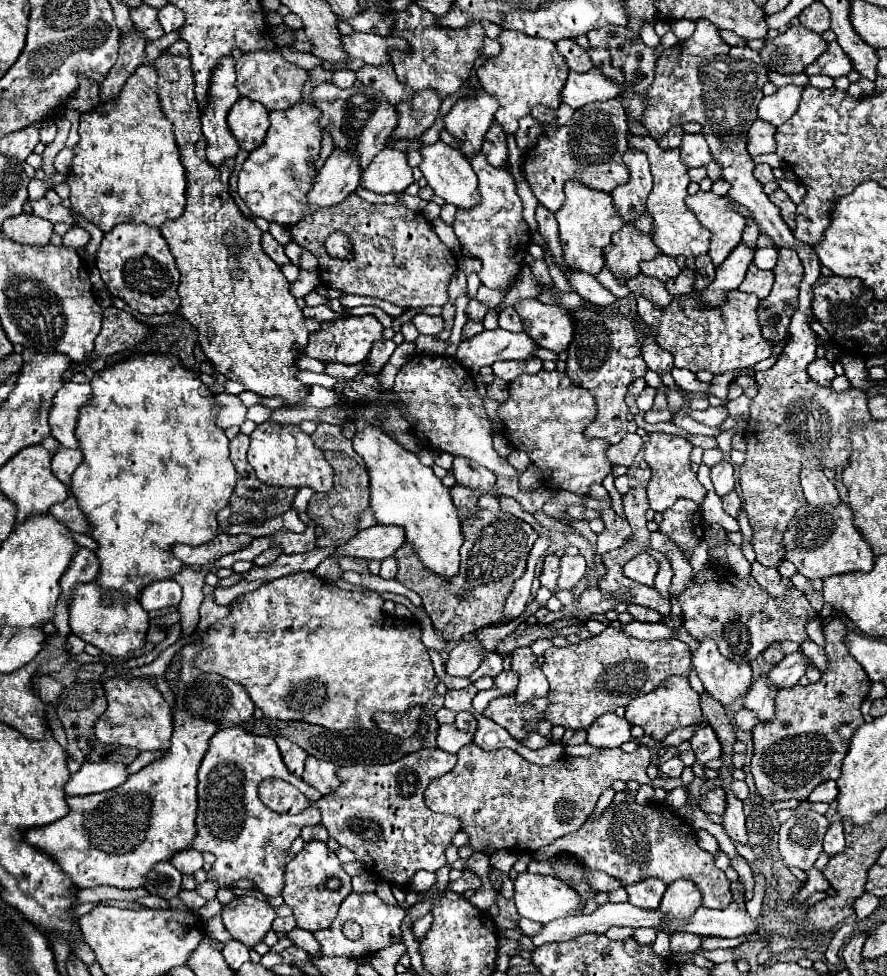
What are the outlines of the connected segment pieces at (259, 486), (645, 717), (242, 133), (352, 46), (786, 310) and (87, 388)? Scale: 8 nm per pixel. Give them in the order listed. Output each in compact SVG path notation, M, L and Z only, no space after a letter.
M239 433L231 445L231 461L237 469L237 475L241 475L237 479L237 485L235 485L235 491L231 495L231 509L233 513L239 513L239 515L249 515L251 519L249 521L255 521L255 519L271 519L275 515L283 515L291 505L293 505L293 499L297 495L297 489L291 489L291 487L271 487L271 485L265 485L261 483L257 477L255 477L255 471L253 467L247 463L247 449L249 449L249 437Z
M673 675L671 679L665 679L663 685L659 685L655 691L641 695L637 699L633 699L627 705L627 713L625 719L631 725L639 725L643 727L645 735L649 735L655 741L661 741L665 735L669 735L673 729L679 727L689 727L689 725L697 725L701 719L701 707L699 707L699 693L691 689L689 681L685 677Z
M241 97L231 107L227 123L239 147L245 151L253 151L263 143L265 133L269 129L269 111L261 103Z
M351 33L341 35L343 51L349 57L359 57L367 65L383 65L389 63L389 49L407 51L407 43L399 37L381 37L381 35L367 35L367 33Z
M783 247L777 249L777 253L779 259L773 269L775 283L771 295L759 303L759 323L765 339L769 339L773 345L787 335L791 315L799 303L797 295L803 279L803 265L795 251Z
M65 383L55 399L49 413L49 425L51 435L69 449L79 449L75 427L77 427L77 415L83 405L87 405L91 399L91 385L89 383Z

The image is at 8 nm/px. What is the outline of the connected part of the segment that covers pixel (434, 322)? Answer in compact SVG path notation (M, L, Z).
M417 313L413 317L413 325L417 327L419 333L425 333L425 335L439 335L443 331L443 319L431 317L431 315L425 315L425 313Z

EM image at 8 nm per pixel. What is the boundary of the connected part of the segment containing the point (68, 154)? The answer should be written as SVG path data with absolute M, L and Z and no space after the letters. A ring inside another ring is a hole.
M65 147L57 153L55 157L55 169L57 171L69 171L69 165L71 165L71 159L73 159L73 149Z

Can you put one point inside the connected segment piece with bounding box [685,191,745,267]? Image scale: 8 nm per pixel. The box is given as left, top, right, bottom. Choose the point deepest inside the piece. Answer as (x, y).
(718, 214)

